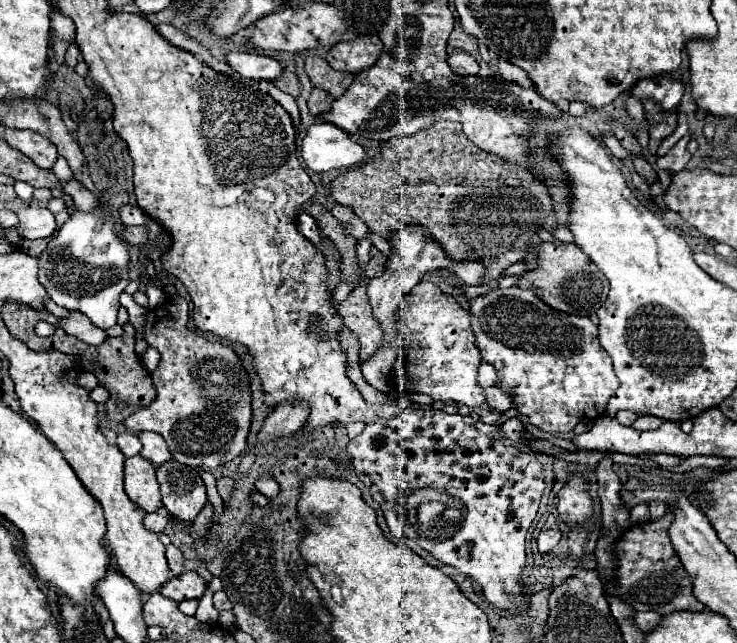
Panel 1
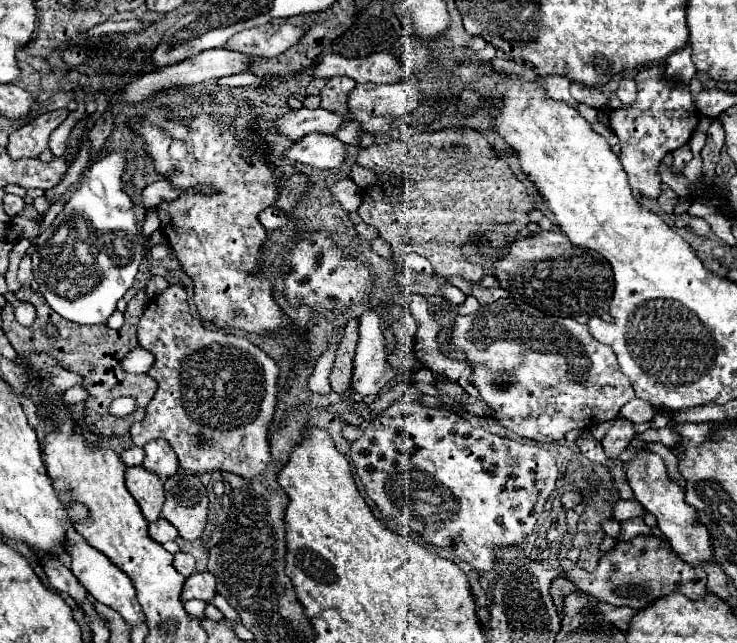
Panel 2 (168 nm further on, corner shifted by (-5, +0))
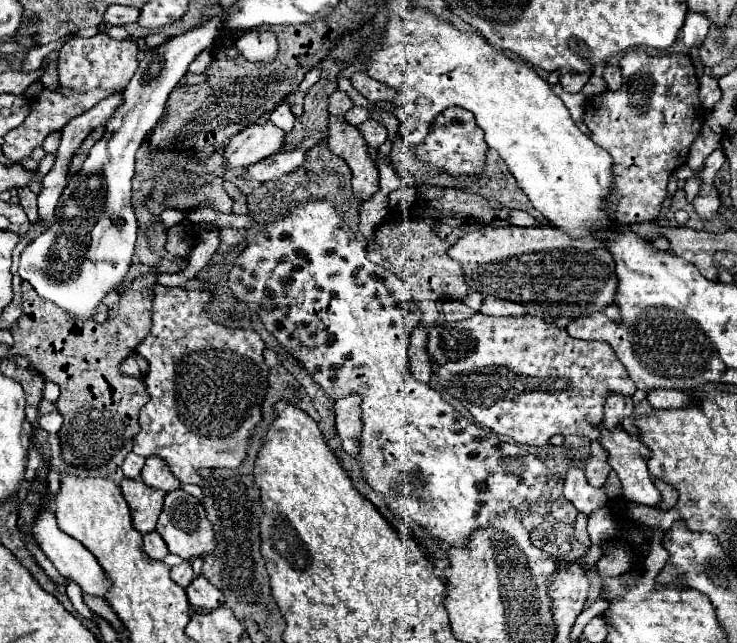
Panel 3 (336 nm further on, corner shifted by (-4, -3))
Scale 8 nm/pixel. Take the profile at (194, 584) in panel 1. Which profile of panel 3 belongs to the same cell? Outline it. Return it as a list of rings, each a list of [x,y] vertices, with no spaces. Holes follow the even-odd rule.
[[[196,577],[188,587],[186,587],[186,595],[190,605],[194,607],[202,607],[202,609],[218,609],[220,605],[224,605],[222,601],[222,593],[210,583],[206,581],[206,577]]]

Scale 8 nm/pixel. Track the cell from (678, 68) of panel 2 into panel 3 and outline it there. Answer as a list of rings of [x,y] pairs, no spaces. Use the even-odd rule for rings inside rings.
[[[688,9],[686,13],[686,21],[681,29],[682,40],[686,47],[700,47],[700,43],[703,43],[708,31],[710,29],[711,22],[708,17]]]

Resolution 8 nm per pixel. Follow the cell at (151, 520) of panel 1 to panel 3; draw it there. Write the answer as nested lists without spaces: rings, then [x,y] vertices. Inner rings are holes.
[[[156,531],[144,535],[144,551],[150,559],[156,559],[156,561],[162,561],[168,555],[166,543],[162,541],[162,537]]]

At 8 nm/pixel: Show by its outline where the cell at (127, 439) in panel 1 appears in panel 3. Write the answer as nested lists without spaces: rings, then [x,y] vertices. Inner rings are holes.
[[[130,453],[122,463],[122,473],[126,479],[140,479],[140,471],[144,467],[144,457],[138,457],[136,453]]]

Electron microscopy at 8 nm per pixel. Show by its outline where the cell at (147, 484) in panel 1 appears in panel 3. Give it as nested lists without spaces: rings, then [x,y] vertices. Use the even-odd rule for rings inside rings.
[[[122,479],[120,489],[130,507],[132,527],[142,535],[152,533],[164,505],[164,493],[148,489],[142,481],[132,479]]]

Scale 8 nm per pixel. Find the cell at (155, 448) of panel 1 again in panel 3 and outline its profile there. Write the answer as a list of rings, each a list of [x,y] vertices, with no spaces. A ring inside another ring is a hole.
[[[158,457],[146,459],[146,465],[142,469],[142,481],[144,481],[144,485],[148,485],[152,489],[160,489],[164,493],[180,489],[178,479],[174,475],[170,475],[168,465]]]

